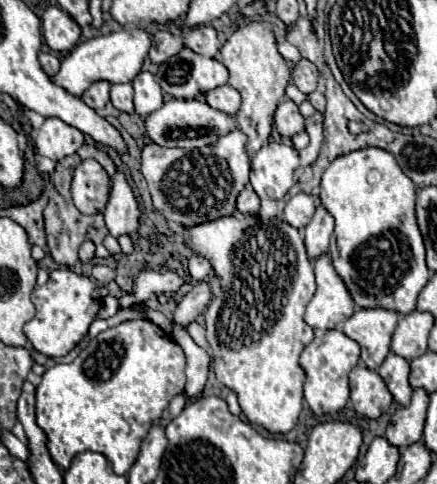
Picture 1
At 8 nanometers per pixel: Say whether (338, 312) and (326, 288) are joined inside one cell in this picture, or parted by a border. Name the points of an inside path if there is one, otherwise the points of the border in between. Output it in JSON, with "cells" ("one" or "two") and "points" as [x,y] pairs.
{"cells":"one","points":[[337,299]]}

